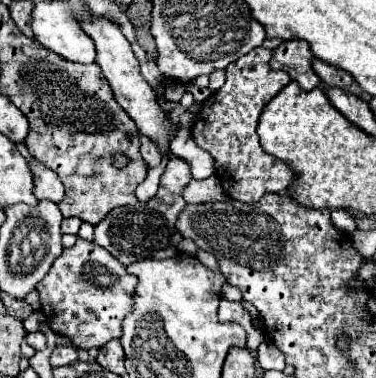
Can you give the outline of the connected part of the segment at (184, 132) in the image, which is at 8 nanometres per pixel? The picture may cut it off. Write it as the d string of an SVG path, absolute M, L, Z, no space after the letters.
M187 128L179 130L169 148L181 148L181 156L191 164L191 174L195 180L215 176L215 162L211 162L211 156L203 148L195 146L191 132Z

